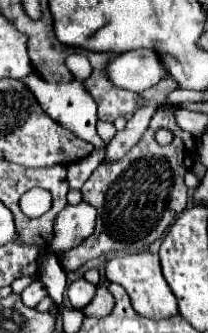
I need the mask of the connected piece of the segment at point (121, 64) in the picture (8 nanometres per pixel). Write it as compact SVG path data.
M133 49L115 55L107 63L107 75L109 81L117 87L129 89L133 93L143 93L165 77L165 69L161 67L155 51Z

